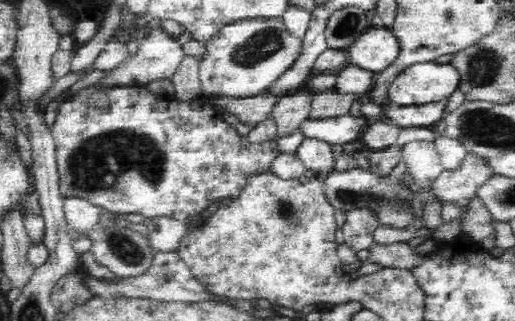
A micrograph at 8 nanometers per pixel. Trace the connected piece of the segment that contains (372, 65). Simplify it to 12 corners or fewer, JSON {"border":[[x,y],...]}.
{"border":[[373,25],[347,48],[347,64],[378,74],[399,48]]}

